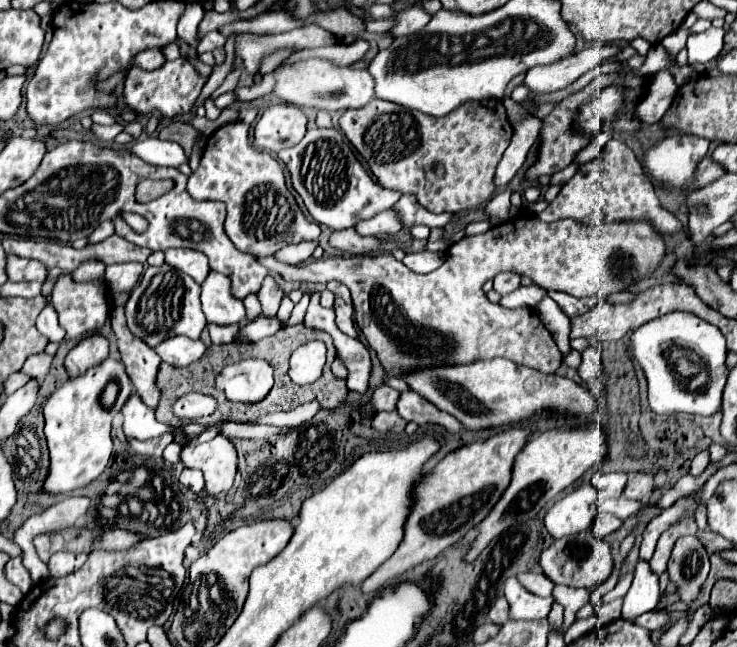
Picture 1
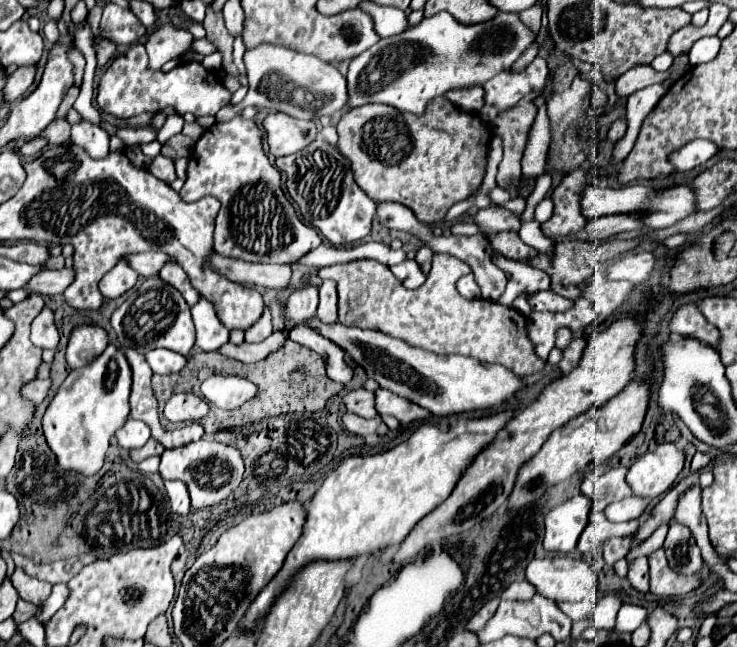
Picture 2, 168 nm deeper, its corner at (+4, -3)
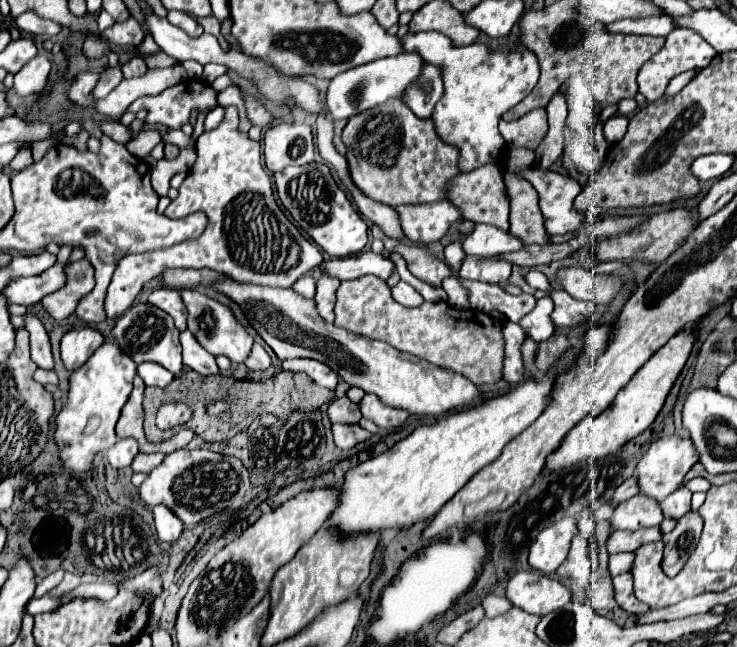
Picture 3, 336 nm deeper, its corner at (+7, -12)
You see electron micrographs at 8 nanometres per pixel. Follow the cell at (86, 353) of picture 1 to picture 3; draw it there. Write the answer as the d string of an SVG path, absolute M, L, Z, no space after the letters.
M72 328L62 336L62 362L64 366L74 372L78 370L100 346L104 338L94 328Z

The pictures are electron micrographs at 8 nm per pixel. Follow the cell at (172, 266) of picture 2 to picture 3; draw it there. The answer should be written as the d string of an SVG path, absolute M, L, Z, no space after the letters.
M158 288L158 290L152 290L148 302L160 310L164 310L166 314L170 314L174 318L174 324L180 332L186 330L186 308L182 304L182 298L176 290L170 290L170 288Z

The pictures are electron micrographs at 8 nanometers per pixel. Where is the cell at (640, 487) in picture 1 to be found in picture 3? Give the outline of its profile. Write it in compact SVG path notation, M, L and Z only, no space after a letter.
M674 434L658 438L656 442L650 444L648 452L642 456L642 460L638 462L638 468L636 468L640 492L662 502L668 494L678 490L678 486L682 484L682 478L688 474L688 470L696 462L698 462L698 452L690 438L682 438L682 436L674 436Z

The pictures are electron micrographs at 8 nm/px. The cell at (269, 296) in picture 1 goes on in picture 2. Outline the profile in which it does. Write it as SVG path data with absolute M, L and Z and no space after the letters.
M265 307L261 313L261 319L257 319L257 323L253 327L249 327L249 331L245 331L245 341L247 343L257 343L267 339L273 333L273 323L271 323L271 309Z

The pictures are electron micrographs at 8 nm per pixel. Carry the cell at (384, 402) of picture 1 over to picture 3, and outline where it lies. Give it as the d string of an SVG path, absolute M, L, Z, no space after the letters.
M346 396L344 398L336 398L330 402L328 406L328 418L330 422L340 422L340 424L358 424L358 420L362 418L358 404L350 402Z

